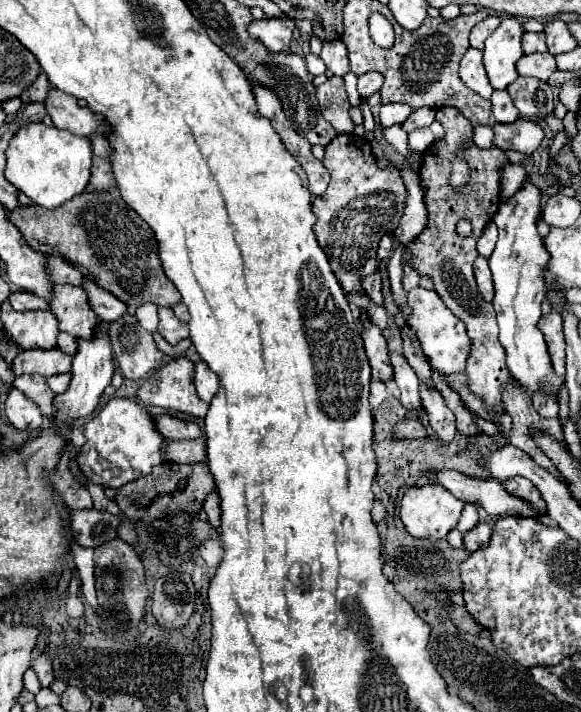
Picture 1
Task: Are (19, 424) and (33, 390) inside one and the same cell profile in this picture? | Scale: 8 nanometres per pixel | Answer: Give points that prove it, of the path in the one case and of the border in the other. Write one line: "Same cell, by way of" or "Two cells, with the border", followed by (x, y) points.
Two cells, with the border (13, 387), (20, 390), (28, 400), (35, 402), (46, 420)

